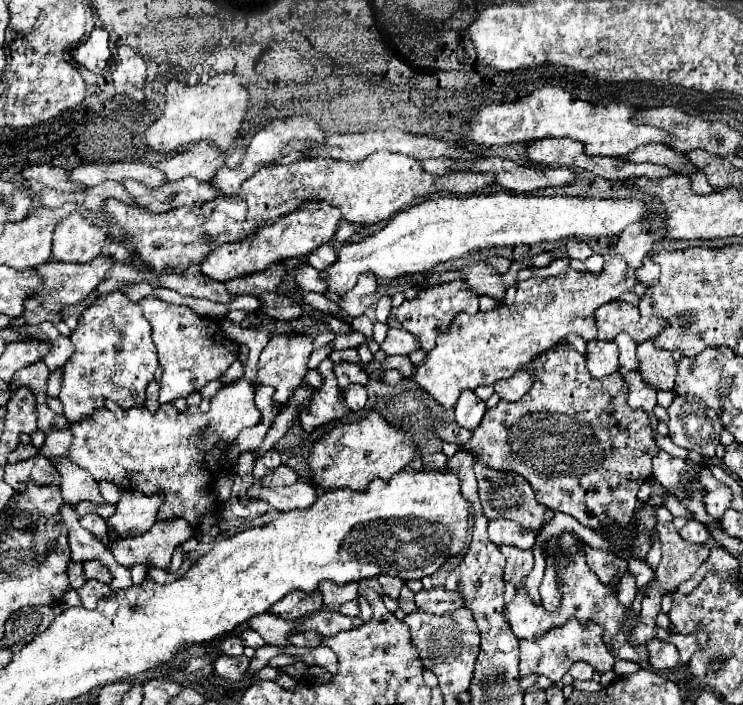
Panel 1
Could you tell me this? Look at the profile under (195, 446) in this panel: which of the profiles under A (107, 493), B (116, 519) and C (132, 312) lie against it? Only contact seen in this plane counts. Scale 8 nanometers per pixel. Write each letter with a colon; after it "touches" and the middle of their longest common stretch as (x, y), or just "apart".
A: touches (113, 483)
B: touches (150, 495)
C: touches (104, 405)

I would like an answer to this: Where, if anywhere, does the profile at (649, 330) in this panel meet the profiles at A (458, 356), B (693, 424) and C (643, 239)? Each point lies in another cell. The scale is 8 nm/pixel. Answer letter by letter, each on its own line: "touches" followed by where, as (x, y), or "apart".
A: touches (595, 316)
B: apart
C: apart

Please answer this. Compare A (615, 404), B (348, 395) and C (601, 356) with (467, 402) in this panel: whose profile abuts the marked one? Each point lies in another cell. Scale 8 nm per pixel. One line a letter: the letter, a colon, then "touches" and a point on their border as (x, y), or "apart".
A: touches (480, 421)
B: apart
C: apart

